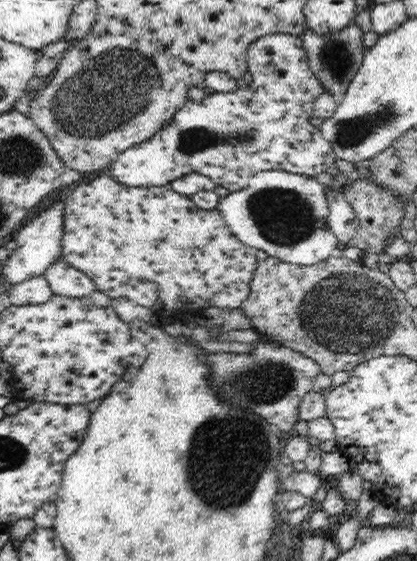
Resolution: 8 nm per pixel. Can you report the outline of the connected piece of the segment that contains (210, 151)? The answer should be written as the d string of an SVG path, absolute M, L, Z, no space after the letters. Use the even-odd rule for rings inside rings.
M270 34L254 40L247 49L247 68L252 81L245 88L238 88L230 93L210 94L202 101L186 99L186 103L175 111L172 119L160 131L117 155L106 169L108 175L132 187L163 187L190 173L199 173L208 177L216 186L232 192L246 188L250 175L248 169L252 167L252 163L256 167L264 165L260 163L260 159L266 161L266 169L278 169L308 178L314 178L335 167L334 150L326 149L329 141L322 137L323 133L318 128L310 124L310 119L315 116L314 100L326 91L321 79L311 70L302 38L288 34Z

